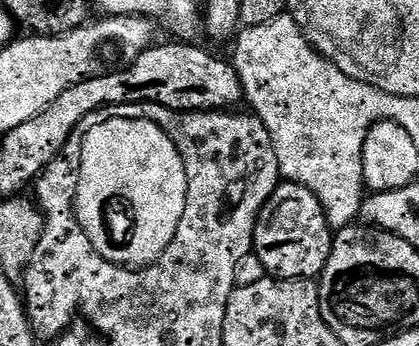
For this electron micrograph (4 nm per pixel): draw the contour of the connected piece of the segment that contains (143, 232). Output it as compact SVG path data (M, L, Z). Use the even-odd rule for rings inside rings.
M119 119L116 122L105 122L91 132L83 152L74 204L80 227L101 257L132 270L150 267L166 254L169 245L178 238L187 201L188 174L185 173L184 159L175 142L155 122L148 119ZM116 200L126 203L131 211L116 225L114 234L106 213L107 207Z

